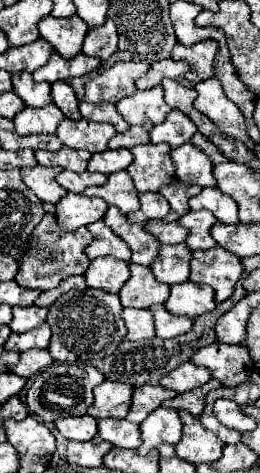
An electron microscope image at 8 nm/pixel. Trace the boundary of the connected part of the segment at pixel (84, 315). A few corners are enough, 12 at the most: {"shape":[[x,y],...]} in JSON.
{"shape":[[61,295],[47,315],[55,361],[105,359],[127,335],[117,295]]}

